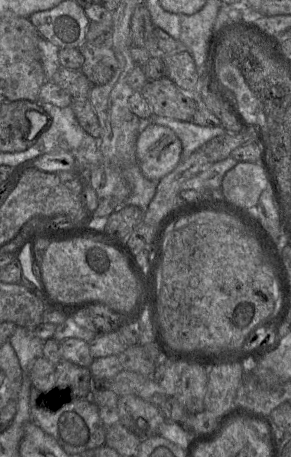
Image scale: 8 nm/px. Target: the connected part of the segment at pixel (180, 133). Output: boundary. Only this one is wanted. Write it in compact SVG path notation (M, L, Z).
M154 116L139 120L139 133L152 123L168 127L176 133L182 143L182 160L189 158L193 152L200 149L211 139L227 132L221 125L205 127L192 122Z

